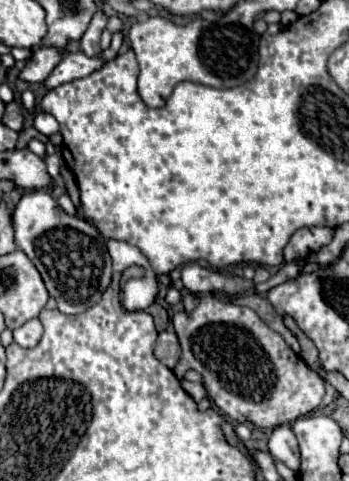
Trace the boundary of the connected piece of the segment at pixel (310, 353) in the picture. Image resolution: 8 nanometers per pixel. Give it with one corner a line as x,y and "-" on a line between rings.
296,331
296,339
302,347
302,359
306,361
306,365
310,365
312,369
318,369
320,361
318,361
318,349
314,347
314,343
302,331

